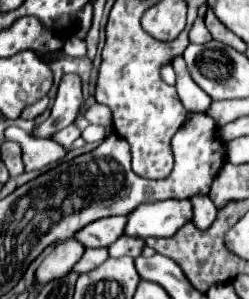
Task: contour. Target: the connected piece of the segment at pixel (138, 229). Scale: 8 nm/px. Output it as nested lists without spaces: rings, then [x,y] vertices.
[[[162,200],[152,204],[142,204],[128,214],[126,234],[128,236],[174,236],[186,222],[192,220],[190,200]]]

